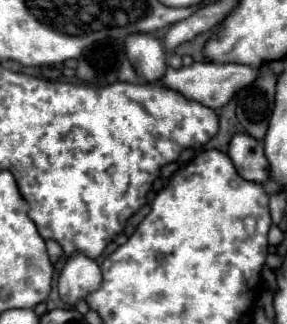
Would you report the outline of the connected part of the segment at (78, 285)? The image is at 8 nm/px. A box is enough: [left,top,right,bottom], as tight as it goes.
[57,253,101,307]

